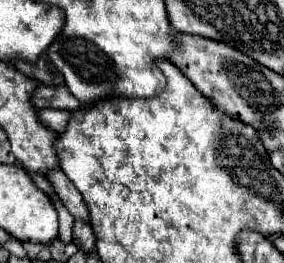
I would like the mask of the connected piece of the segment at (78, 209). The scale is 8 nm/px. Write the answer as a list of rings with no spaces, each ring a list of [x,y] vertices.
[[[51,170],[49,174],[49,180],[59,196],[59,200],[65,204],[65,208],[73,214],[75,220],[81,220],[85,224],[89,224],[89,210],[87,210],[87,204],[83,202],[83,196],[79,194],[79,190],[75,188],[75,184],[69,182],[69,178],[61,172],[61,170]]]

